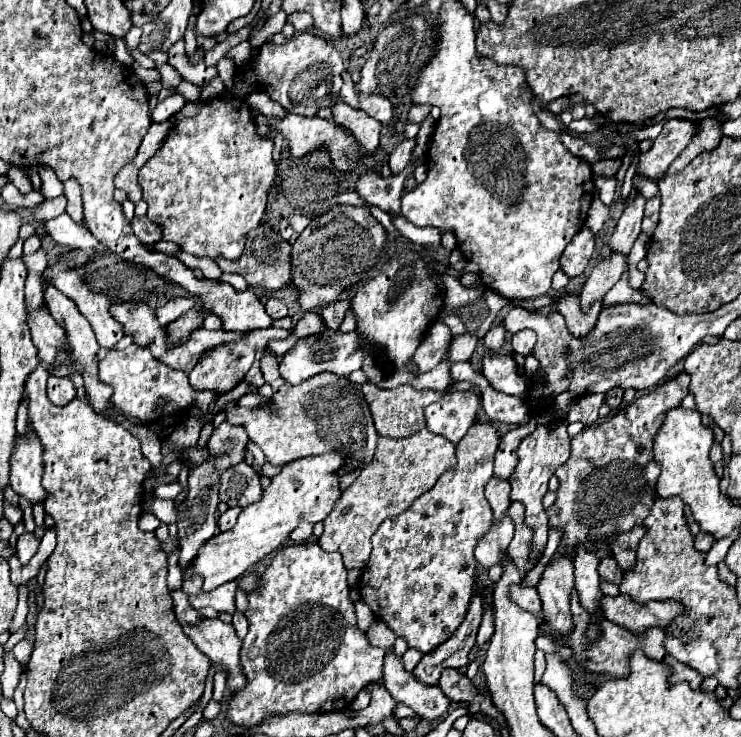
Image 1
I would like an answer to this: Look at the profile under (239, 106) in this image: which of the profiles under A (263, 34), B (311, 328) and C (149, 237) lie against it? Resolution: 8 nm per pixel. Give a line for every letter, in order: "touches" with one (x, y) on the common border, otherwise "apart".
A: apart
B: apart
C: touches (156, 225)

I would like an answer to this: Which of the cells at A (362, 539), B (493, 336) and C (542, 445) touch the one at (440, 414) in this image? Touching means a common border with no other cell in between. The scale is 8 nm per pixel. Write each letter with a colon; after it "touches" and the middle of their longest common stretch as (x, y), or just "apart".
A: touches (441, 435)
B: apart
C: apart

